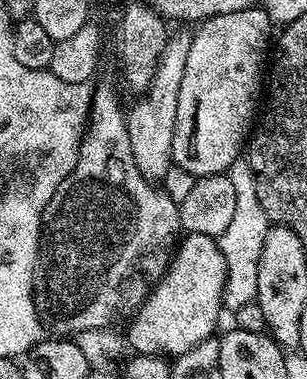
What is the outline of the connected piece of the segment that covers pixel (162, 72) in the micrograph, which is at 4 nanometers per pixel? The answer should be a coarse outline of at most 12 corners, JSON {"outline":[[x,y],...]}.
{"outline":[[170,32],[148,89],[125,119],[135,167],[173,165],[175,107],[192,32]]}

